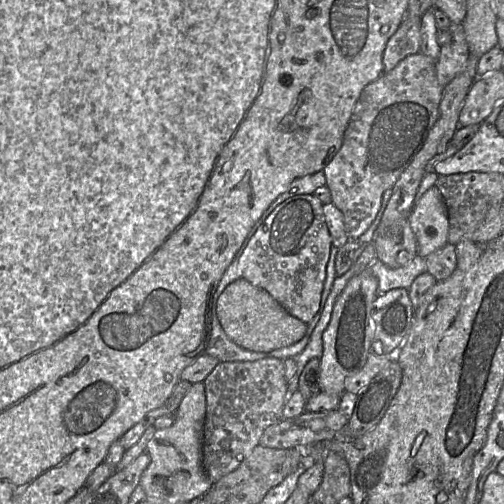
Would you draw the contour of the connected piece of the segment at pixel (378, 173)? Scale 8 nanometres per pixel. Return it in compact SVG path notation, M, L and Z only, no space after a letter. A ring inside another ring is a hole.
M419 52L407 56L394 69L383 72L362 90L345 129L341 148L322 171L326 177L326 187L331 192L332 204L343 213L350 240L361 239L381 209L383 193L392 189L401 174L418 157L439 117L442 89L435 60Z

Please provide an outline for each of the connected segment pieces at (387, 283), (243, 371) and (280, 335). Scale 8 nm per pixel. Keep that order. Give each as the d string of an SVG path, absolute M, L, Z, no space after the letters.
M417 255L407 265L400 268L390 268L376 259L369 269L378 280L378 293L384 294L396 288L408 290L417 276L427 272L427 265L425 258Z
M267 357L256 361L220 362L203 381L206 417L203 428L202 465L212 483L235 470L259 444L264 431L283 419L283 407L289 395L284 361Z
M237 278L226 286L215 302L215 313L225 334L240 347L271 352L291 345L305 336L307 324L286 311L267 291Z

